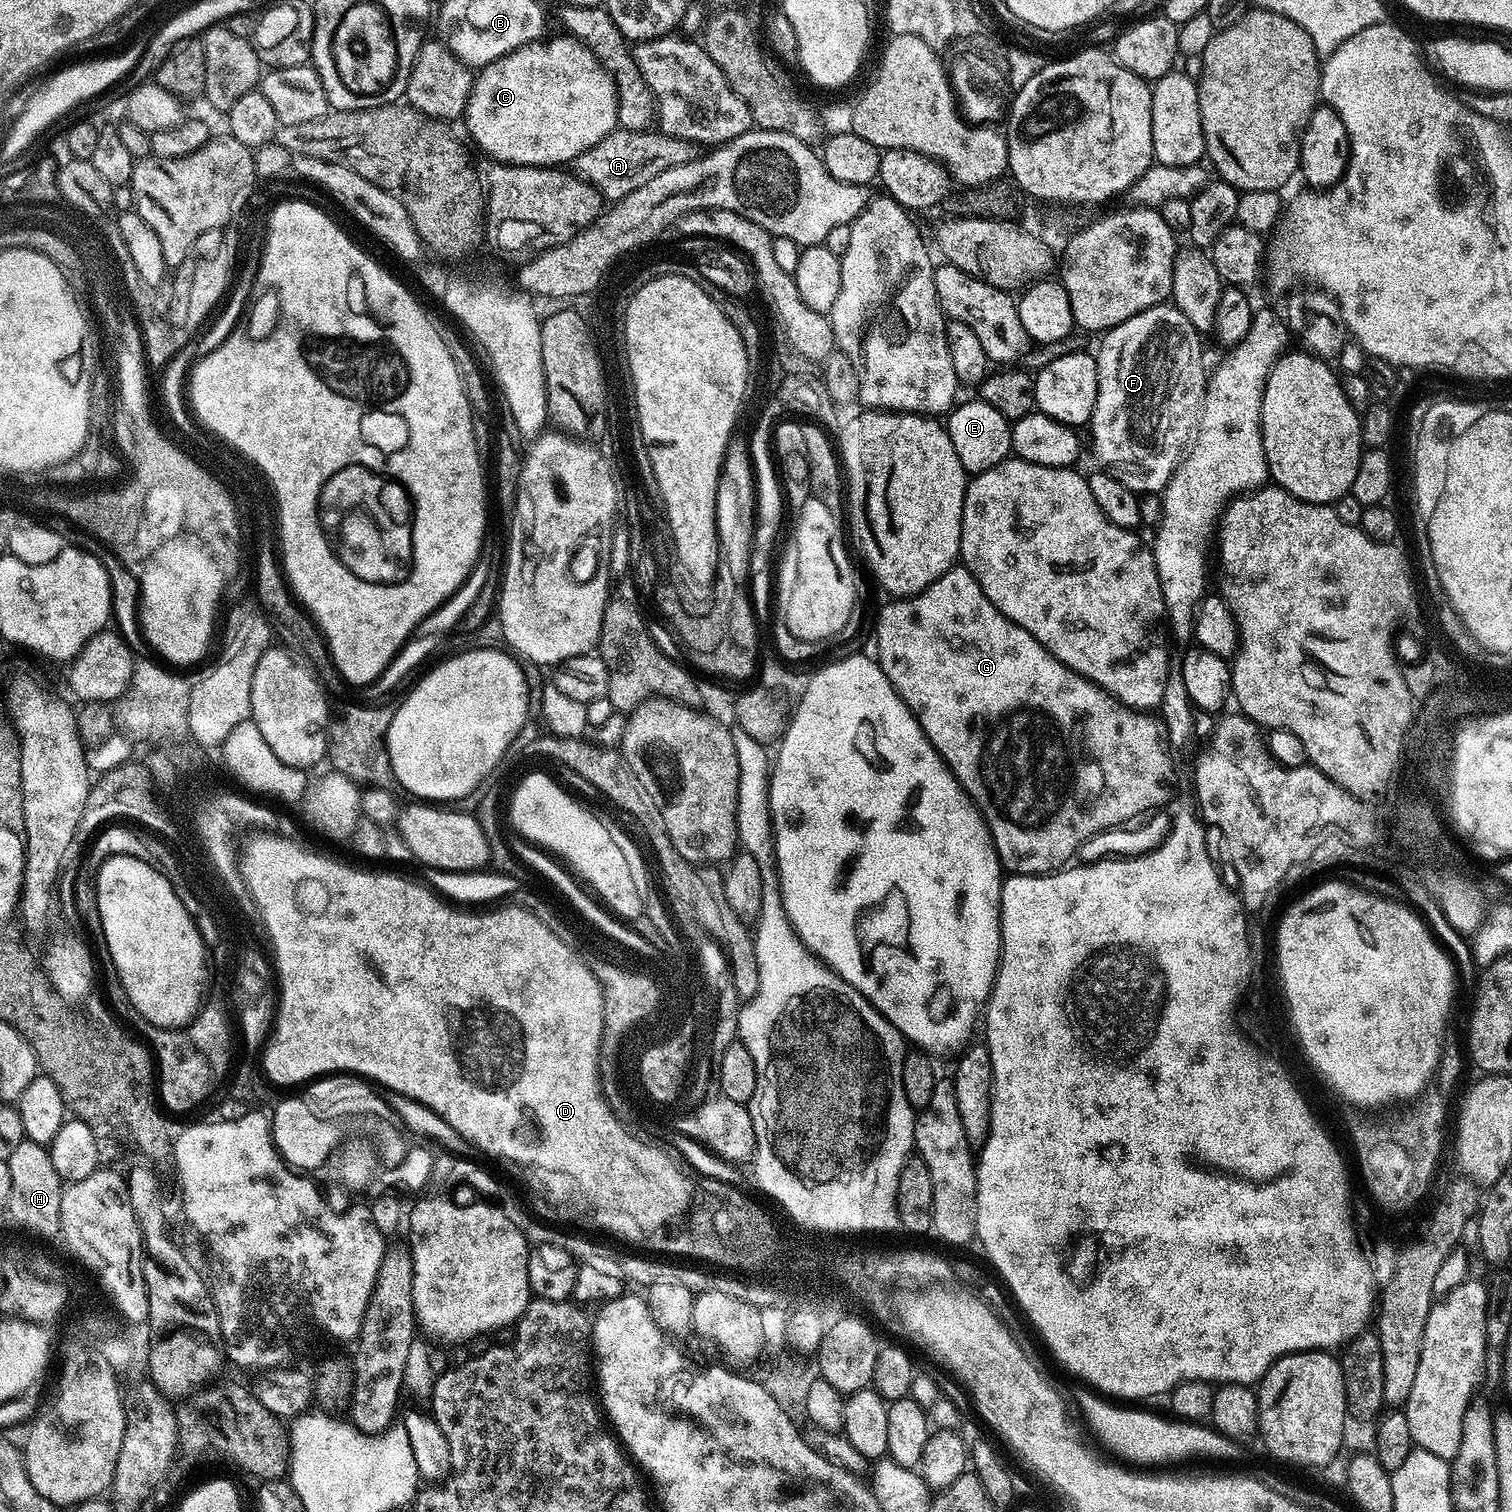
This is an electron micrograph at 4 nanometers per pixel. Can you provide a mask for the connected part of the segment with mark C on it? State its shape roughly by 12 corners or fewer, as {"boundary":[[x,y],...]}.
{"boundary":[[567,34],[479,69],[486,155],[571,165],[617,128],[616,86]]}

